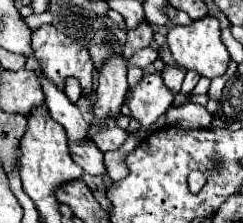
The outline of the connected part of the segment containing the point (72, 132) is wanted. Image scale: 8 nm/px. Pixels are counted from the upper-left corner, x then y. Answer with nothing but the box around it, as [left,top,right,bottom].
[40,73,90,143]

